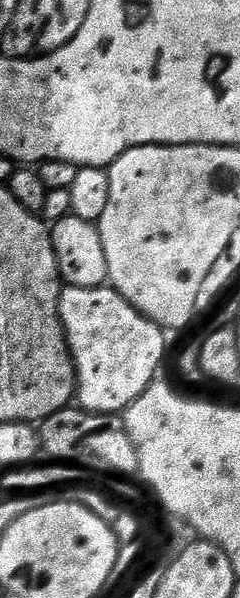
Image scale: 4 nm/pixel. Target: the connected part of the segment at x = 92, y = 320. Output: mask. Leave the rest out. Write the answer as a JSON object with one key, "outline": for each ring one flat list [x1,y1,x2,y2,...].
{"outline":[[106,284,99,288,75,288,62,285,57,315,61,317,61,327,69,345,69,355,73,357,73,367,77,369,77,389,75,402,80,409,92,414,120,415,158,377,157,369,165,358,166,331,155,325,150,318,144,318,122,294]]}

